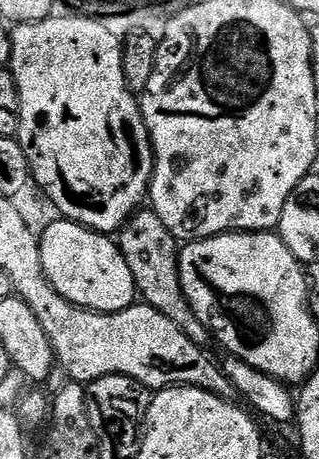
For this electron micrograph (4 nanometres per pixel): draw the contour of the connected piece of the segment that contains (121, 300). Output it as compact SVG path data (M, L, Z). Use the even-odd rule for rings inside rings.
M57 220L46 231L41 231L40 245L42 248L42 267L46 273L46 278L72 304L82 306L85 310L96 310L99 314L111 314L120 312L124 308L135 305L136 289L128 264L119 250L119 243L113 237L97 234L78 222L69 220Z

